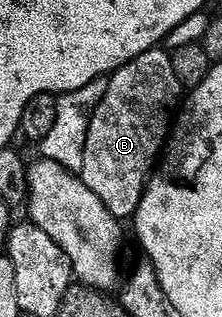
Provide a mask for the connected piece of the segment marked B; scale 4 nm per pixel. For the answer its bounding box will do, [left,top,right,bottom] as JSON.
[80,47,184,218]

